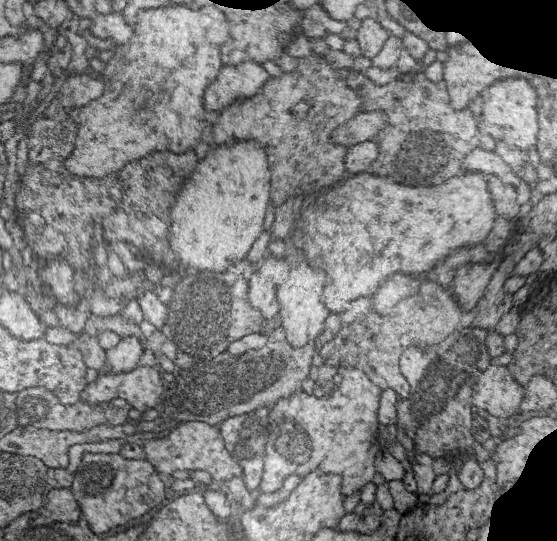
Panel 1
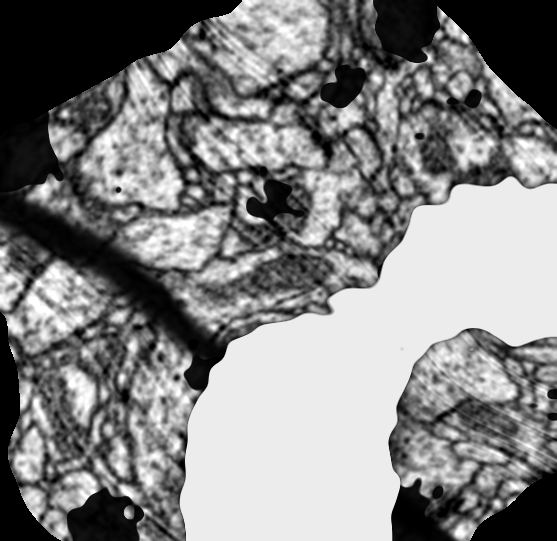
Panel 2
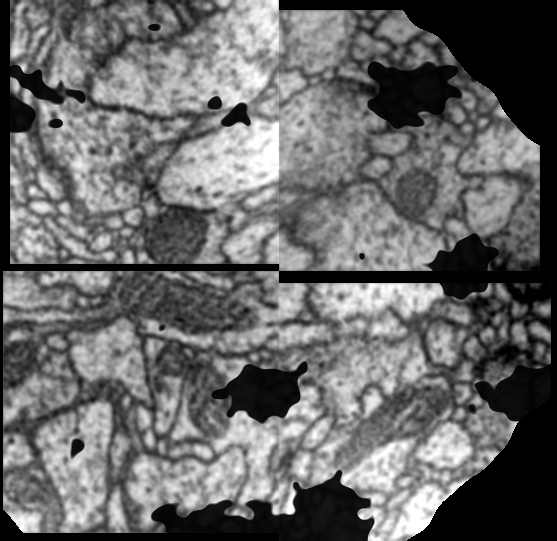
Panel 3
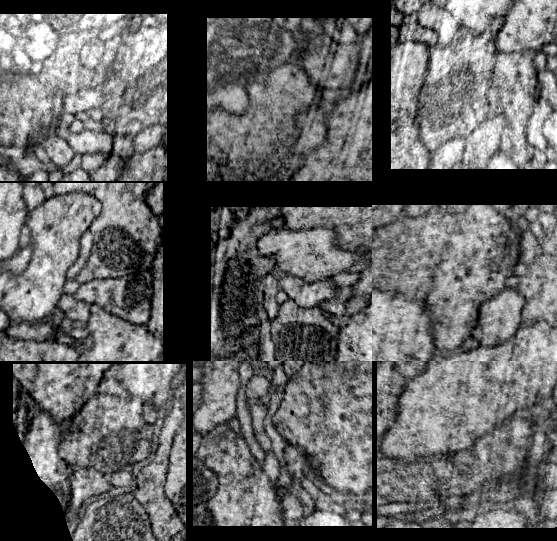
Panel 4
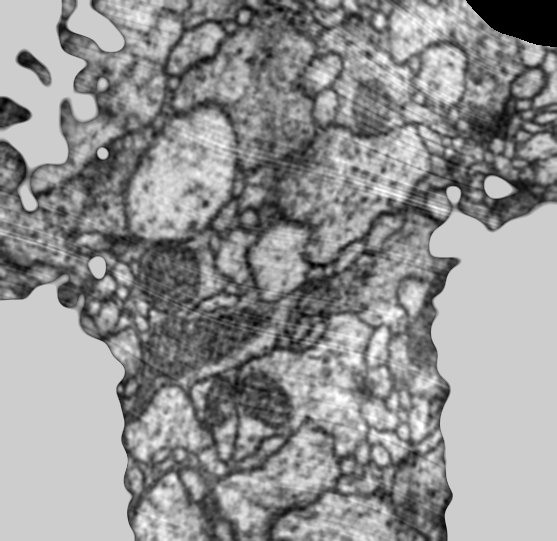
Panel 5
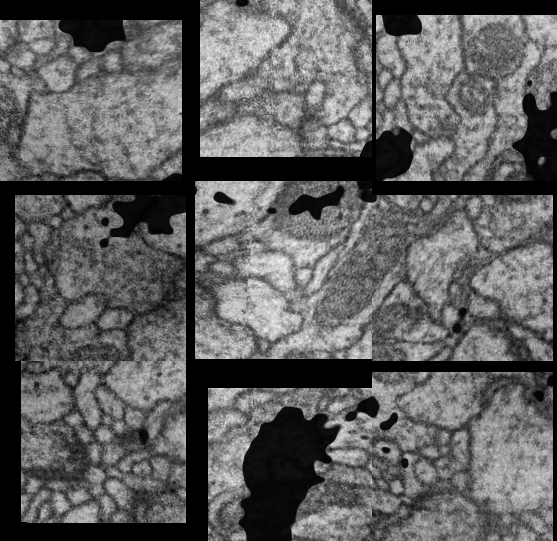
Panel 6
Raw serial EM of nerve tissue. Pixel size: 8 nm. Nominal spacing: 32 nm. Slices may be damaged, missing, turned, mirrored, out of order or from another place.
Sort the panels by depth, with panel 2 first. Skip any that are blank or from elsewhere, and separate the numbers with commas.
2, 4, 3, 6, 5, 1

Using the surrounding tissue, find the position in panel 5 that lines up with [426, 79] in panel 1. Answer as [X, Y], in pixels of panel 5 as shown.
[371, 27]

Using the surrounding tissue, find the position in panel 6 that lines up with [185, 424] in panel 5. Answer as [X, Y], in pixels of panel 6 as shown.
[429, 284]

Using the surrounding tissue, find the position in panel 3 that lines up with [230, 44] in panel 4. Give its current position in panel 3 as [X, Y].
[408, 423]

